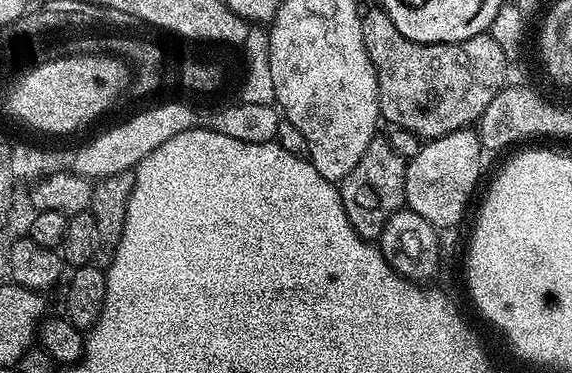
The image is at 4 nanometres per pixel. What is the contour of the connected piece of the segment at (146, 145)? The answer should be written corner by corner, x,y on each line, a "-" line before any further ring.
164,101
153,109
144,109
133,115
129,121
124,121
88,141
76,153
71,168
81,177
99,179
112,174
129,172
140,164
140,161
157,150
158,147
180,135
182,131
197,128
201,124
200,113
183,105
180,101

